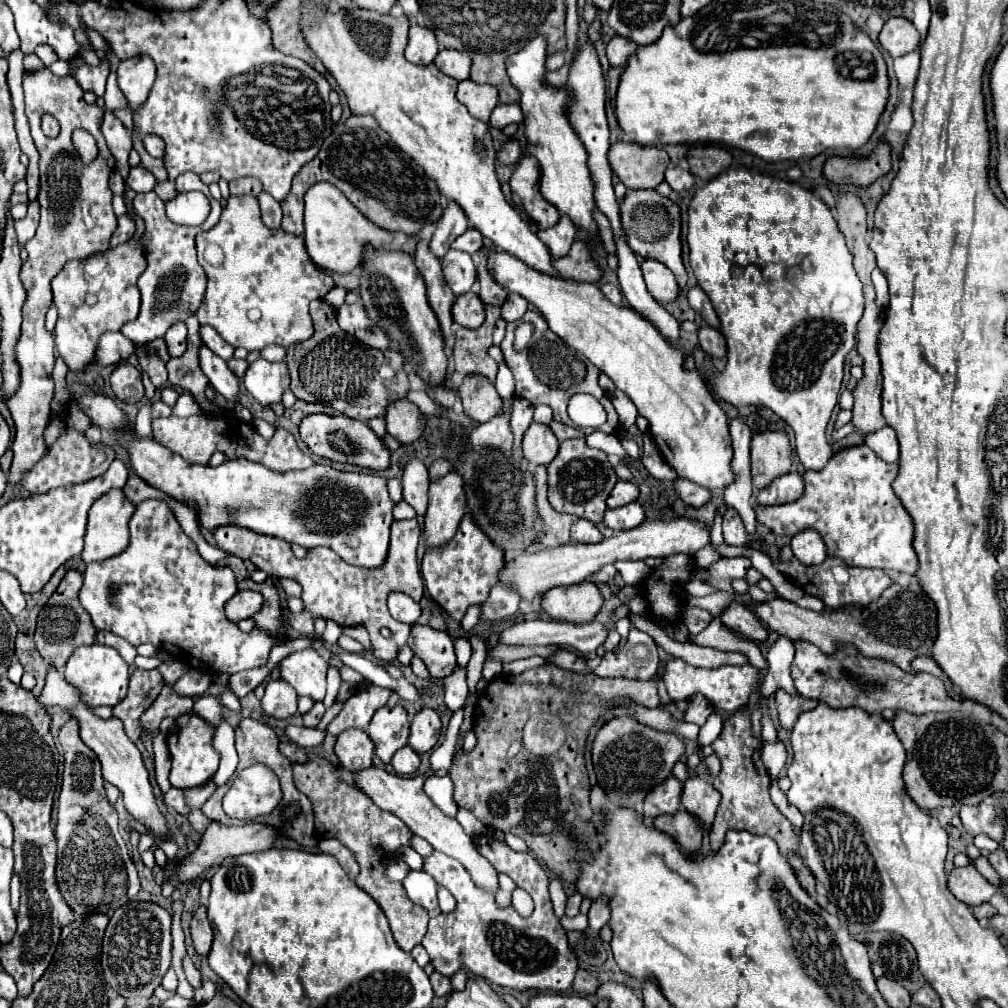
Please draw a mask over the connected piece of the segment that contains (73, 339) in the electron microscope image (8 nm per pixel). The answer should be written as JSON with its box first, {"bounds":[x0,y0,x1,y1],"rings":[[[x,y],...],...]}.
{"bounds":[52,202,146,373],"rings":[[[125,202],[127,212],[131,212],[136,222],[136,231],[130,243],[126,245],[118,245],[118,249],[108,249],[104,253],[96,253],[90,255],[88,259],[82,261],[68,261],[64,265],[64,269],[52,279],[52,293],[54,293],[54,305],[58,309],[58,323],[54,329],[54,341],[56,341],[56,349],[58,355],[64,359],[64,363],[68,365],[68,369],[72,373],[80,373],[86,371],[92,363],[94,363],[94,355],[96,355],[96,345],[102,333],[106,331],[120,331],[124,323],[134,321],[138,317],[138,309],[140,309],[140,293],[136,287],[136,281],[140,277],[140,273],[146,269],[146,259],[144,253],[140,251],[139,239],[144,232],[144,222],[136,214],[132,205]]]}

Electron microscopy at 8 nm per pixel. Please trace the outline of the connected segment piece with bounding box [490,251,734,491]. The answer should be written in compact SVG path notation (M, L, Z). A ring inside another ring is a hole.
M502 251L490 253L490 273L506 291L528 299L566 345L606 373L620 391L626 391L640 415L648 419L660 453L676 469L678 477L710 491L722 491L732 481L732 445L726 415L702 377L696 371L682 369L682 353L670 349L666 339L654 331L654 325L634 315L630 307L610 303L592 283L538 273Z

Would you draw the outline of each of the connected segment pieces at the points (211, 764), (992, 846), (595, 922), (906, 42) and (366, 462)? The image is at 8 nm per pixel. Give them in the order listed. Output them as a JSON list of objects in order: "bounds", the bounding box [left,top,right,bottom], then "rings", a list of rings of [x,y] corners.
[{"bounds":[168,713,218,789],"rings":[[[186,713],[176,719],[174,727],[168,731],[168,749],[172,755],[170,783],[178,789],[188,789],[206,783],[218,769],[218,753],[212,749],[214,727],[200,719],[196,713]]]},{"bounds":[974,835,998,851],"rings":[[[976,835],[974,837],[974,845],[980,849],[980,851],[996,851],[998,849],[998,843],[994,839],[990,839],[988,835]]]},{"bounds":[588,899,610,931],"rings":[[[598,899],[592,903],[590,911],[588,911],[588,919],[590,919],[590,929],[592,931],[600,931],[608,919],[610,919],[610,909],[606,905],[606,899]]]},{"bounds":[878,17,920,57],"rings":[[[894,17],[894,19],[886,21],[878,39],[880,39],[880,45],[892,57],[906,55],[920,45],[920,35],[918,35],[916,27],[902,17]]]},{"bounds":[300,415,390,469],"rings":[[[306,415],[300,421],[300,437],[308,445],[308,449],[320,457],[326,457],[330,461],[340,461],[340,463],[352,463],[360,465],[366,469],[386,469],[390,453],[384,447],[382,439],[374,435],[374,431],[356,419],[350,419],[346,415]]]}]

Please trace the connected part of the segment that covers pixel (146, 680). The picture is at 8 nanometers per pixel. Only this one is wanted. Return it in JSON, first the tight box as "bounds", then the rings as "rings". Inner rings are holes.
{"bounds":[112,669,164,739],"rings":[[[136,669],[130,677],[128,695],[116,705],[112,711],[114,715],[120,715],[120,721],[124,721],[126,733],[130,733],[130,739],[138,739],[142,733],[140,727],[140,715],[154,703],[158,693],[164,687],[164,679],[160,677],[158,669],[142,671]]]}

